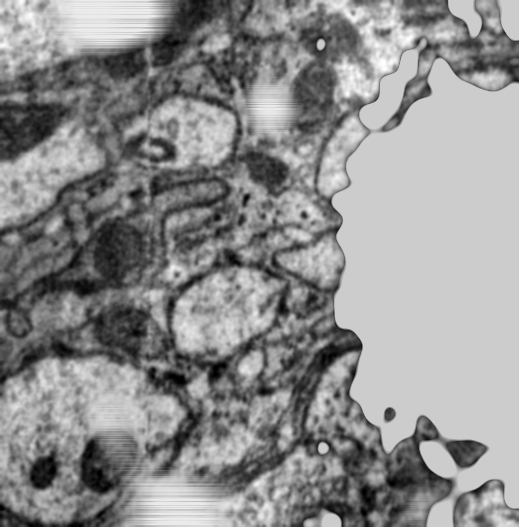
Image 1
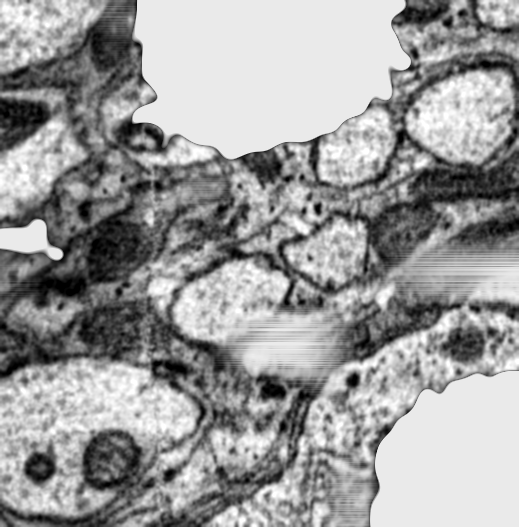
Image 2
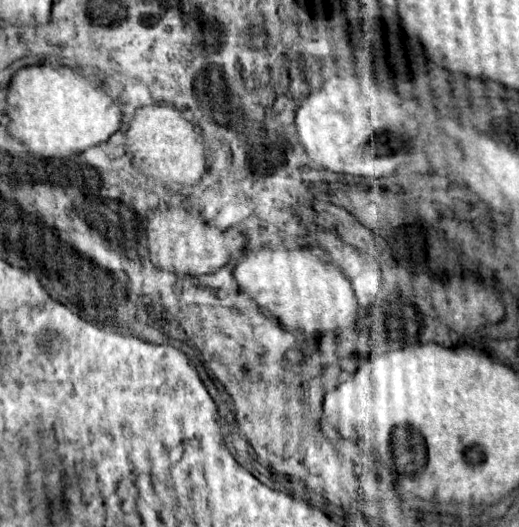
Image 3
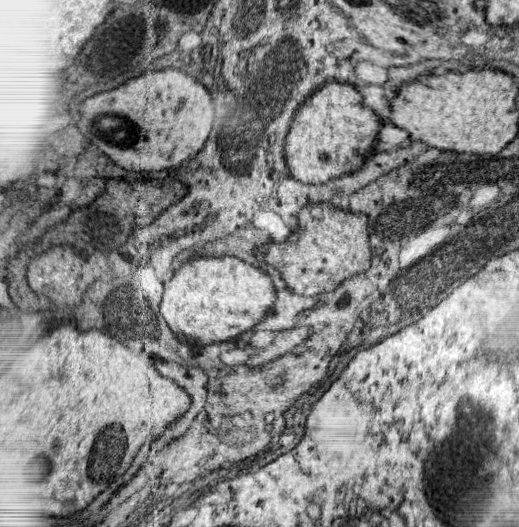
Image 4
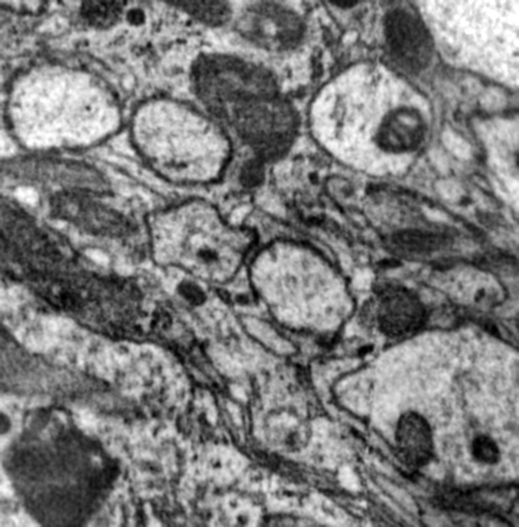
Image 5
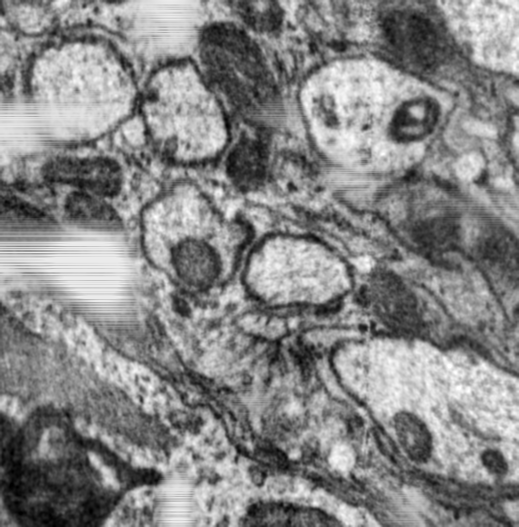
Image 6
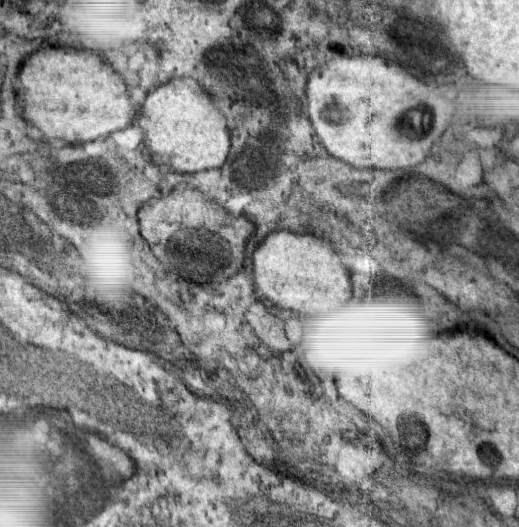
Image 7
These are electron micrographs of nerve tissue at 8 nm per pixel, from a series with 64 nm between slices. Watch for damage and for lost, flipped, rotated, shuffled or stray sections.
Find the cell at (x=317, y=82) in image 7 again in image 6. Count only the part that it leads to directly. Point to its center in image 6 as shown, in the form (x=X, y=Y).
(x=354, y=110)

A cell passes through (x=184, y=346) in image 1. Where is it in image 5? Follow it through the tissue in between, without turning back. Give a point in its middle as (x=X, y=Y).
(x=302, y=290)

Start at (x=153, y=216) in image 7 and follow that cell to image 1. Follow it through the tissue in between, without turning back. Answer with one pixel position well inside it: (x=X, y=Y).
(x=337, y=259)

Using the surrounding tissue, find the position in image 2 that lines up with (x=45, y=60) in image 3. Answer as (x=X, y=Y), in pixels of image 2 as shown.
(x=480, y=56)

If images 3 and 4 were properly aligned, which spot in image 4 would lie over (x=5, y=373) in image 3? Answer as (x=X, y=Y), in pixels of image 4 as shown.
(x=515, y=350)

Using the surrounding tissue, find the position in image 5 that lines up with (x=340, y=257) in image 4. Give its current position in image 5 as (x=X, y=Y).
(x=185, y=254)

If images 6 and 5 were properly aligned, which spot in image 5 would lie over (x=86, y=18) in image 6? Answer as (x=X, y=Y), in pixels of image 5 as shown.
(x=73, y=40)

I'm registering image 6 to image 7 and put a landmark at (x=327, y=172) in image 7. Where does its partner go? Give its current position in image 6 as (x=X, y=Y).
(x=326, y=180)

